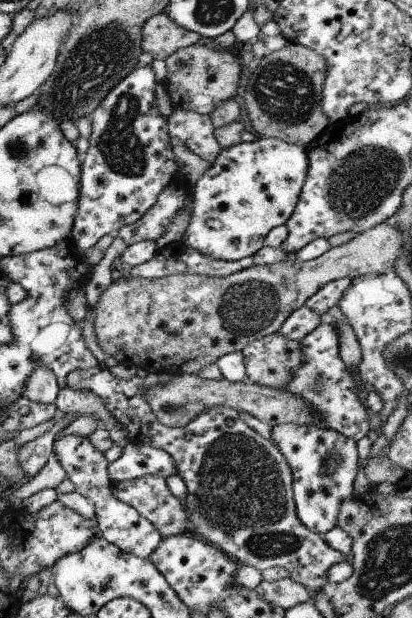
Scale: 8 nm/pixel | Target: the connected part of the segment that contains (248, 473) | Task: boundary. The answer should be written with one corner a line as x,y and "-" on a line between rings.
89,367
88,369
74,370
66,375
65,385
70,389
86,389
94,393
102,405
106,407
110,415
126,426
127,439
130,442
144,444
151,448
166,451
174,461
176,475
180,477
186,487
186,497
182,506
188,513
188,521
194,525
190,533
210,545
214,545
240,566
255,567
259,572
266,568
284,568
289,578
300,583
310,597
322,591
327,582
326,571
334,563
340,563
348,558
332,549
318,534
306,529
295,514
292,497
291,471
284,456
276,446
262,438
256,431
238,418
238,413
230,407
210,407
202,413
198,413
190,423
184,427
166,427
154,417
150,411
150,405
144,401
142,393
144,389
150,389
152,385
170,381
176,377
174,373
148,373
141,378
136,375
130,379
121,379
109,369

